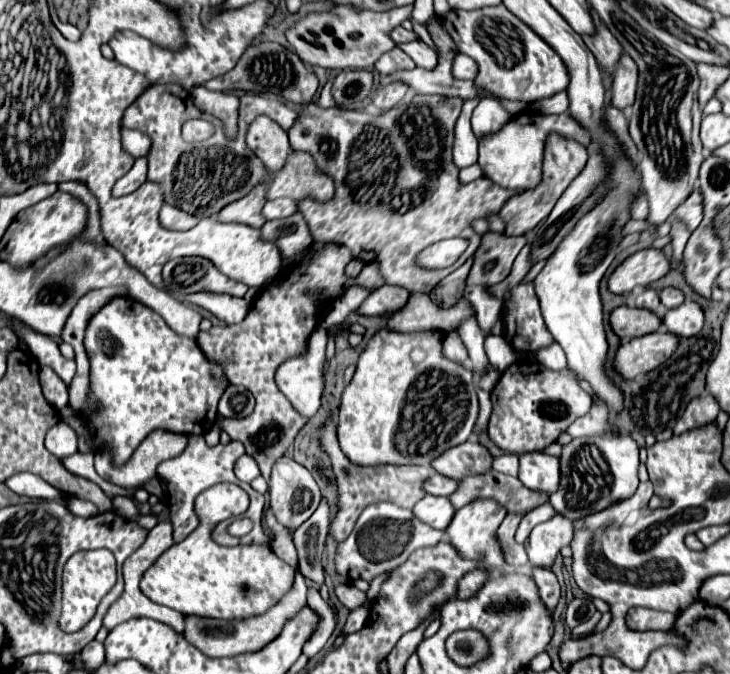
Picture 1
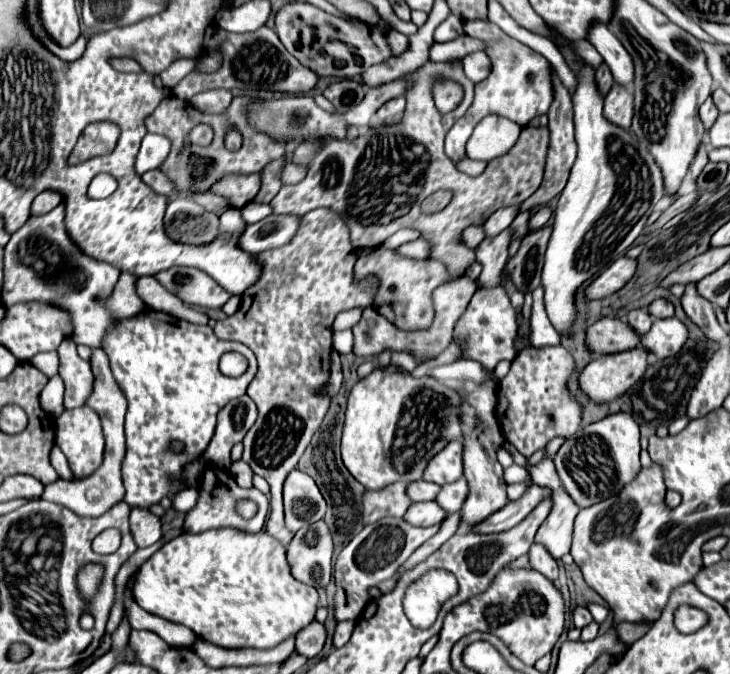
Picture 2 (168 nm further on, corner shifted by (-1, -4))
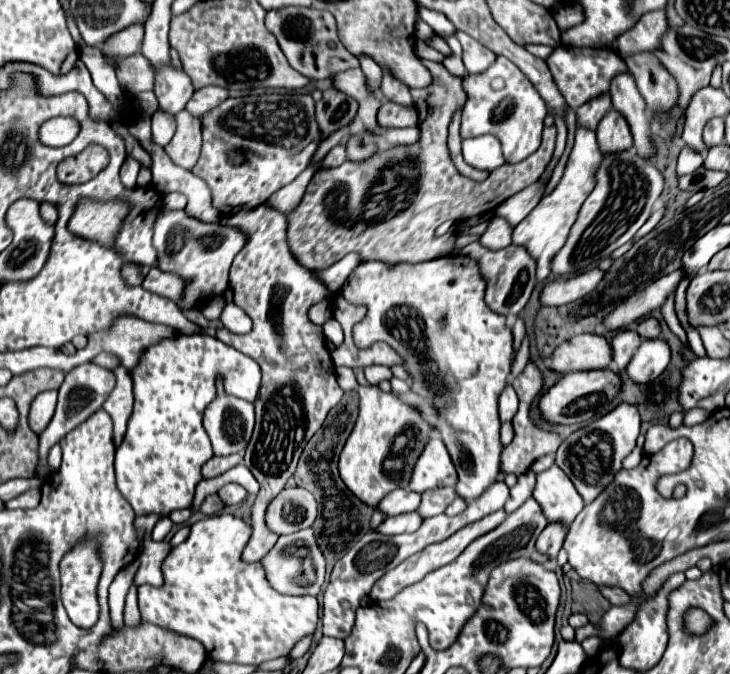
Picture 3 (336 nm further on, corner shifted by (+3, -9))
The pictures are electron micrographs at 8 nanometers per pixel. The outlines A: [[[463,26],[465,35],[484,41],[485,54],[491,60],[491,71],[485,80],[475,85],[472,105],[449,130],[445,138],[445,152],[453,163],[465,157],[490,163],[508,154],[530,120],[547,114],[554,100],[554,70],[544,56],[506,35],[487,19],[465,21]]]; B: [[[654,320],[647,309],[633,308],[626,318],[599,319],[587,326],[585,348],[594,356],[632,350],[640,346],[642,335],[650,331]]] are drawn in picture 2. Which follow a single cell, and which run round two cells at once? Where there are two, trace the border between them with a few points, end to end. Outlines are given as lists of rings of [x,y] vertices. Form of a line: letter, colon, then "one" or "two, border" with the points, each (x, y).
A: two, border (522, 128), (508, 117), (499, 114), (488, 114), (473, 128), (465, 143), (466, 156)
B: two, border (626, 318), (626, 323), (640, 337)

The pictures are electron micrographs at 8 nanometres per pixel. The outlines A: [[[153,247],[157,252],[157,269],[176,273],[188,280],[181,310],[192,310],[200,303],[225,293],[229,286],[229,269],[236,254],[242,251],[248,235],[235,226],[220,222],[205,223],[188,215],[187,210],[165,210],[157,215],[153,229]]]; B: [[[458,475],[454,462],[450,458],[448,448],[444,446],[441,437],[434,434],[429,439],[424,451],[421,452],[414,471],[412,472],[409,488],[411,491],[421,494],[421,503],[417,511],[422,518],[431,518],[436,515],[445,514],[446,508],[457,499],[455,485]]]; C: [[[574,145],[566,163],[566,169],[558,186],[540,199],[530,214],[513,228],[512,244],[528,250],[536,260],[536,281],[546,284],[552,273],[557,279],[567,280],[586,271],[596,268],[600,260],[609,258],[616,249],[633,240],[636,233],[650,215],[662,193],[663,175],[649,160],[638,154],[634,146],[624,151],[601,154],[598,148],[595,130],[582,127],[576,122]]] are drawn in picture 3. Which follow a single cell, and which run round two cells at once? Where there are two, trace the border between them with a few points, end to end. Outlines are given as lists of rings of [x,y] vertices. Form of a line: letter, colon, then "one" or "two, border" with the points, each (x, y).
A: one
B: two, border (454, 487), (448, 485), (439, 486), (425, 490), (421, 494)
C: two, border (602, 154), (593, 172), (591, 191), (579, 207), (563, 244), (551, 257), (551, 272)

